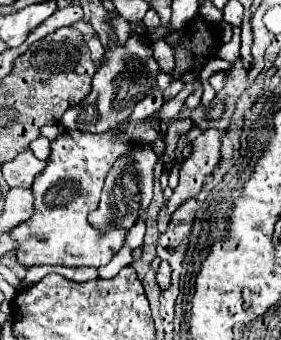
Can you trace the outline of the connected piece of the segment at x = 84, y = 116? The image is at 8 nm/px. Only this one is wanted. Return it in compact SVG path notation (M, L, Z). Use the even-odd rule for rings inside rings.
M132 35L126 45L116 45L116 47L112 47L110 53L106 53L102 67L96 71L96 75L92 79L92 93L78 107L72 107L70 111L66 111L60 119L60 125L64 129L80 129L80 131L90 131L90 133L106 133L110 129L120 129L132 115L134 105L140 99L144 99L148 93L154 91L154 85L156 85L154 71L156 69L158 69L158 63L152 57L152 45L138 35Z

